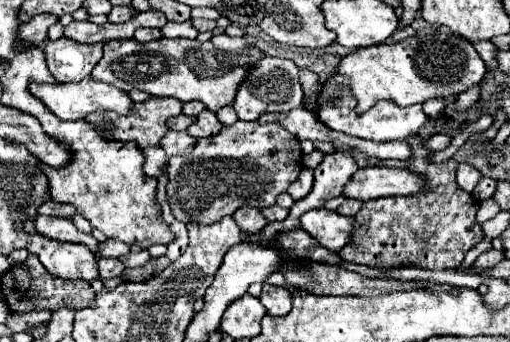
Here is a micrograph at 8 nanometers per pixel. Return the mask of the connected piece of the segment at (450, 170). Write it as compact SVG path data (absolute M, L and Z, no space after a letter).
M418 143L418 151L414 151L414 159L410 159L408 171L414 175L420 173L428 181L426 191L362 203L360 211L354 215L354 235L350 243L338 251L338 257L376 269L456 269L466 251L484 239L482 227L476 221L478 199L458 187L456 169L458 161L454 159L432 163L430 151L422 151L422 143Z

